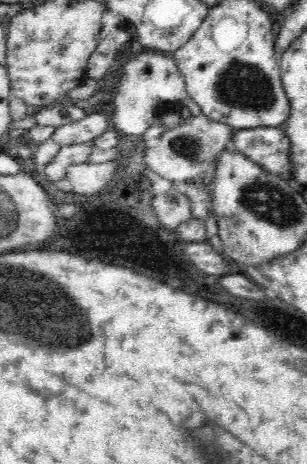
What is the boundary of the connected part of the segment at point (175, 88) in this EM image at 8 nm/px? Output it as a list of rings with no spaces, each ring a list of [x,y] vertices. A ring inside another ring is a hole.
[[[144,48],[144,51],[123,64],[123,71],[114,93],[111,100],[110,124],[117,132],[126,136],[142,135],[154,125],[156,118],[152,112],[156,111],[160,104],[175,102],[181,104],[183,108],[190,109],[191,114],[202,114],[200,106],[186,93],[186,81],[175,63],[174,53],[158,49]]]

